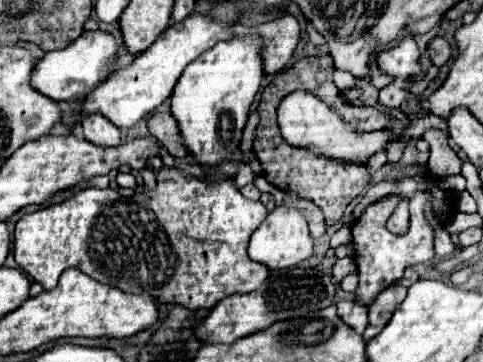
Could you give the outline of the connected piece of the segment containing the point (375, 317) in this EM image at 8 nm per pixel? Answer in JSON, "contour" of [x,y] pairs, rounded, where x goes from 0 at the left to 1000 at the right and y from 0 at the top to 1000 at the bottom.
{"contour":[[[816,785],[807,796],[799,796],[799,807],[783,812],[774,840],[762,851],[762,901],[749,923],[749,934],[758,945],[791,917],[791,906],[812,878],[816,856],[836,834],[836,823],[841,823],[841,796],[832,785]]]}

